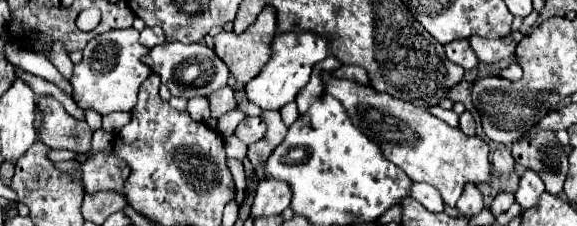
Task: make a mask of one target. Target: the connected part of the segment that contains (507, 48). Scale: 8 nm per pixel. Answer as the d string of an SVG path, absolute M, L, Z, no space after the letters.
M511 31L507 37L501 37L501 39L483 39L479 35L473 35L469 39L477 59L481 65L493 65L493 63L499 63L503 59L509 59L515 55L515 47L517 43L523 39L521 31Z

